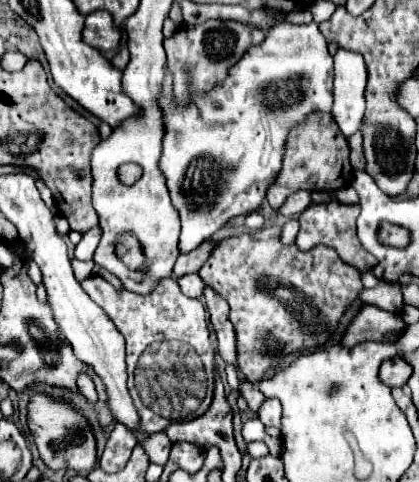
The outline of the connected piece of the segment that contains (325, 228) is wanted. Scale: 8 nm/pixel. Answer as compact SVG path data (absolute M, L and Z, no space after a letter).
M329 201L329 203L313 203L305 209L305 213L299 215L299 235L297 235L297 247L301 251L307 251L315 245L329 245L333 247L339 257L357 267L359 271L367 271L367 269L373 269L377 265L377 259L363 249L363 245L359 243L357 239L357 231L355 231L355 219L359 215L359 205L343 205L339 201Z

